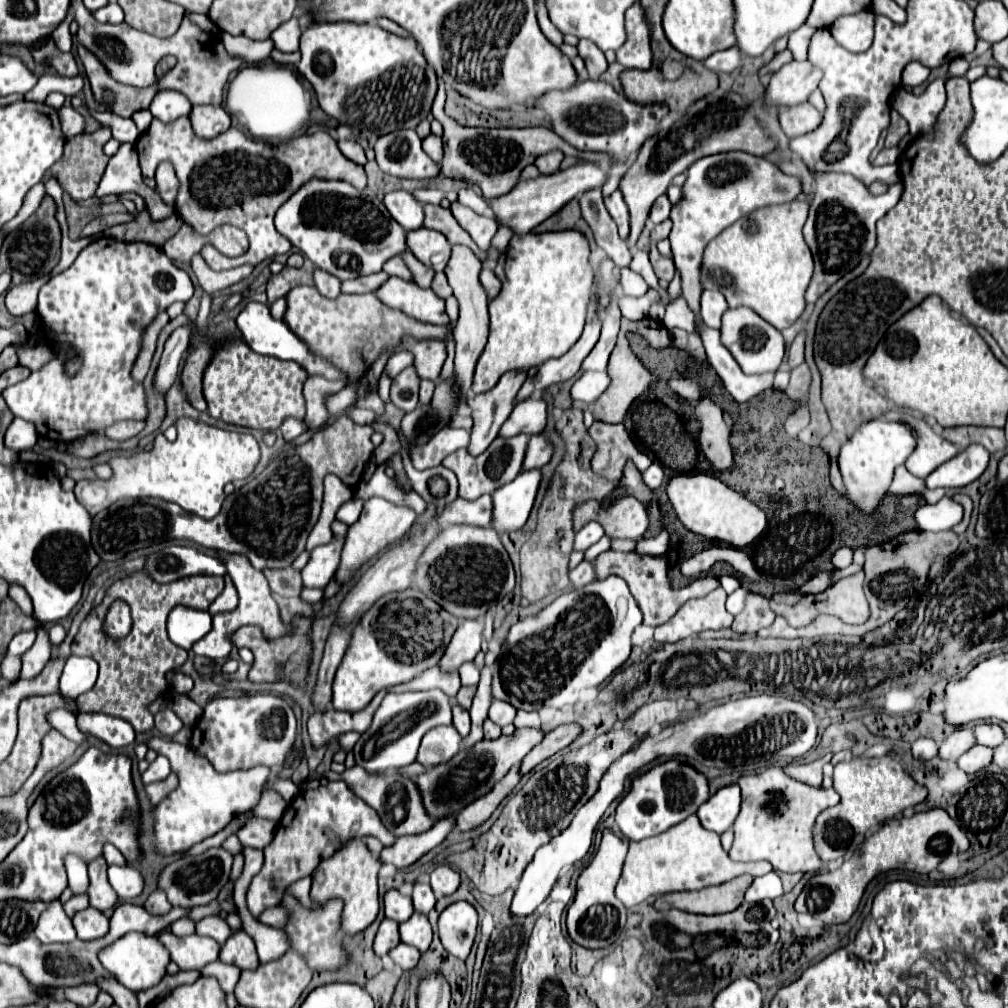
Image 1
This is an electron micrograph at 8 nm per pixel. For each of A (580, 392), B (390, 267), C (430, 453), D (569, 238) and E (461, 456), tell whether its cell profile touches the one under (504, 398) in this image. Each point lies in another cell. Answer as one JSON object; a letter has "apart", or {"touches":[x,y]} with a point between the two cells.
{"A":"apart","B":"apart","C":{"touches":[469,440]},"D":{"touches":[499,379]},"E":{"touches":[483,451]}}

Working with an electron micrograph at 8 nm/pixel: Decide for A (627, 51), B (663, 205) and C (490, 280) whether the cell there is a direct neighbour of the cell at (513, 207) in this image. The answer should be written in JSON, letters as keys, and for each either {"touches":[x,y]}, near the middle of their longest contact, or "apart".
{"A":"apart","B":"apart","C":"apart"}

